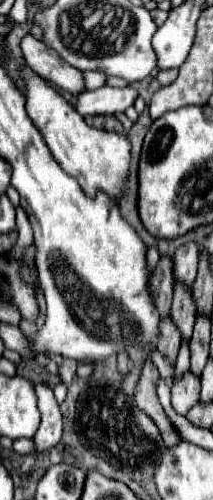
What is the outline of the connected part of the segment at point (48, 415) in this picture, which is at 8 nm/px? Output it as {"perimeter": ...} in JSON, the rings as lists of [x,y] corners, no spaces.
{"perimeter":[[[39,382],[35,386],[35,394],[41,412],[41,426],[33,436],[33,442],[35,442],[35,454],[41,454],[41,452],[49,452],[49,448],[59,444],[63,434],[63,416],[49,386]]]}

